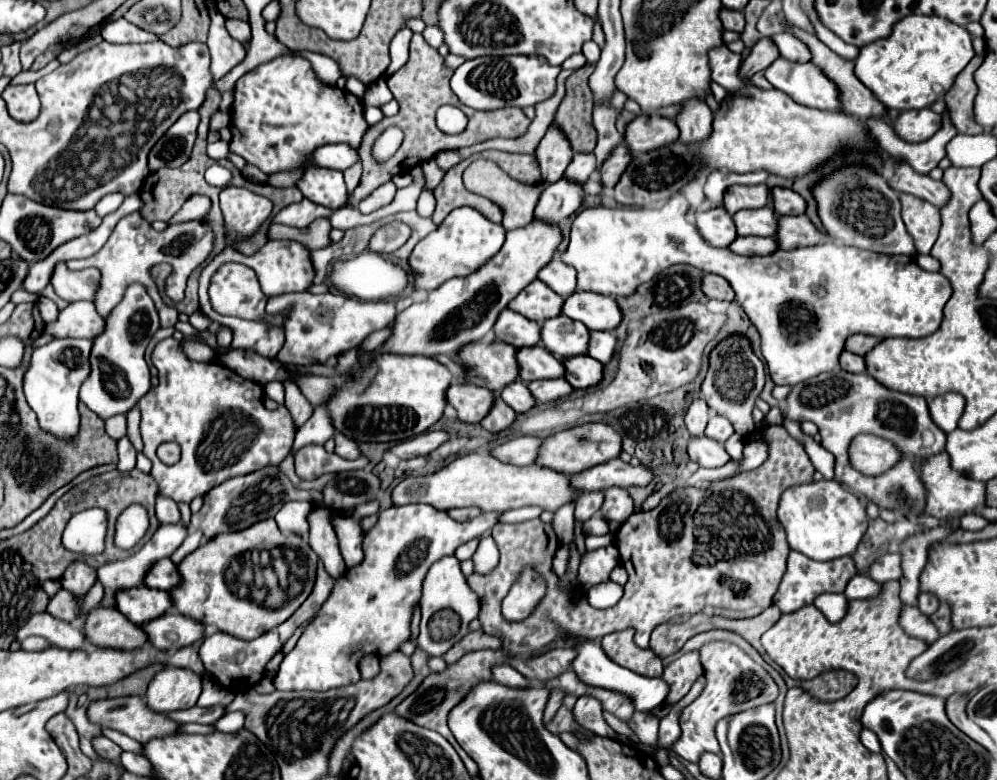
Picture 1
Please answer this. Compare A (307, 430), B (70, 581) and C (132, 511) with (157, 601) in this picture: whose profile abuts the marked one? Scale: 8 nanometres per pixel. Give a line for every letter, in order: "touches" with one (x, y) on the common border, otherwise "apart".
A: apart
B: apart
C: apart

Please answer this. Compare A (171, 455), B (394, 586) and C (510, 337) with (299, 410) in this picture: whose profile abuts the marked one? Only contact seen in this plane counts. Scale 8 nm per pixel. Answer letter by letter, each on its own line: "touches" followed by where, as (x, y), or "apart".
A: apart
B: apart
C: apart

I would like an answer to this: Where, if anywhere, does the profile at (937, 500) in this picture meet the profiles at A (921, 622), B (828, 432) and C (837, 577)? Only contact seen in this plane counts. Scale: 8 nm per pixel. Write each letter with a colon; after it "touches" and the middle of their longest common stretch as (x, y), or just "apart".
A: apart
B: touches (922, 479)
C: apart

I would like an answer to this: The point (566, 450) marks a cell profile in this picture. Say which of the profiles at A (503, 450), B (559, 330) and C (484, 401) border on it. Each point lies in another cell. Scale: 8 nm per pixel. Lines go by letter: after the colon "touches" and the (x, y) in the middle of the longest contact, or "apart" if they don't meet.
A: touches (539, 452)
B: apart
C: apart

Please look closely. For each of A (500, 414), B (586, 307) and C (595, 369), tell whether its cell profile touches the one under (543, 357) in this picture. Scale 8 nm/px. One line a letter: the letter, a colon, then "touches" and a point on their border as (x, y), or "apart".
A: apart
B: apart
C: touches (564, 368)

